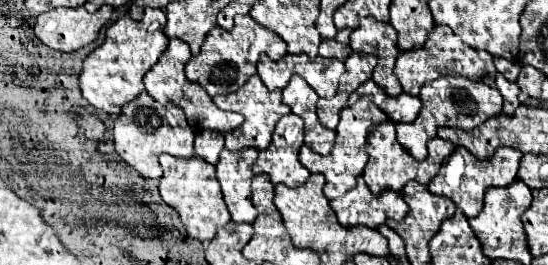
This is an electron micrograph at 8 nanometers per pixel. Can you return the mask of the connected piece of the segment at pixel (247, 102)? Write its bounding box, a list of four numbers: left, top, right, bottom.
[213,75,291,151]

